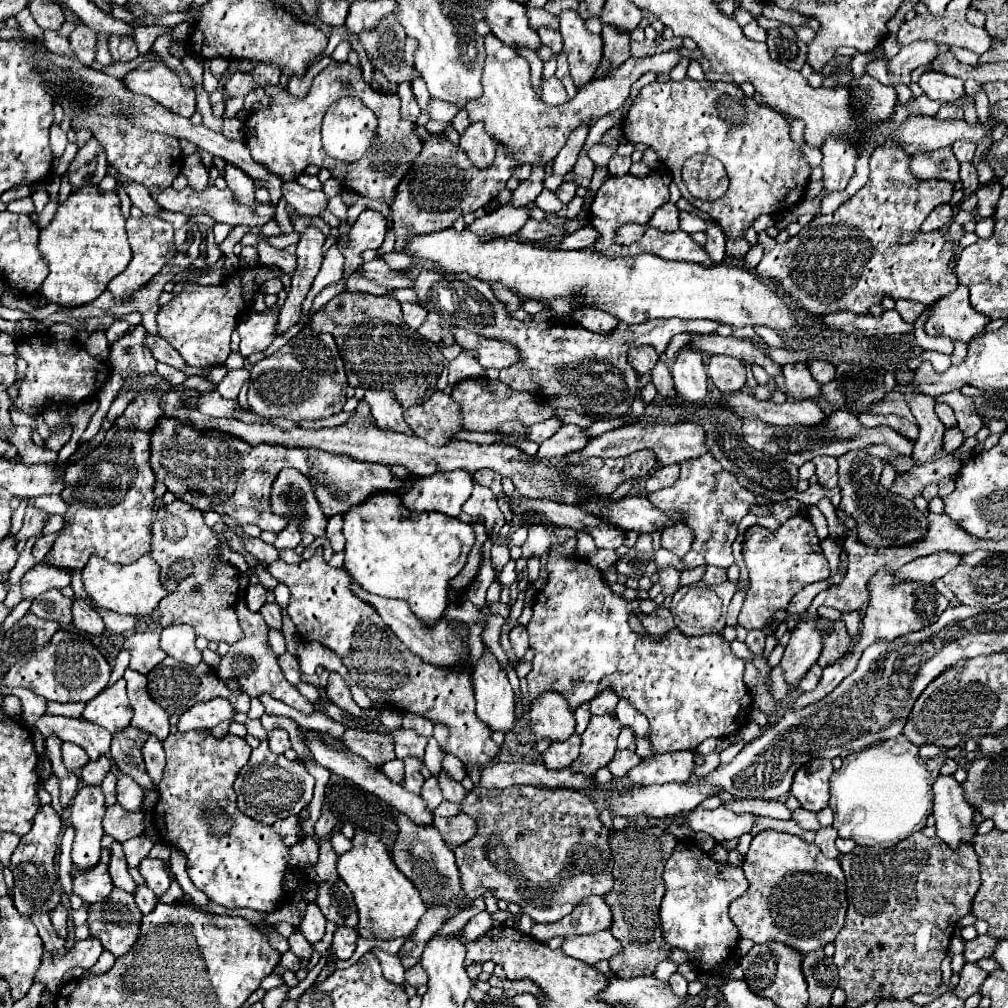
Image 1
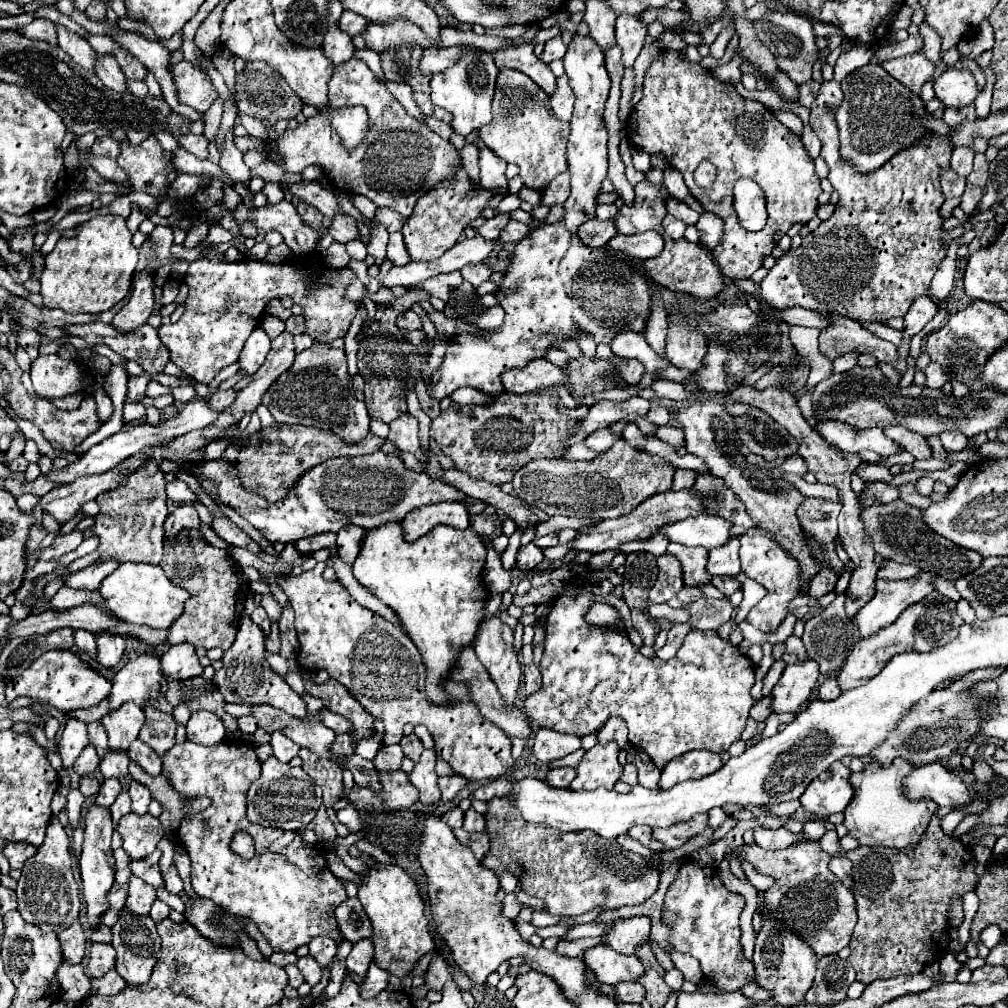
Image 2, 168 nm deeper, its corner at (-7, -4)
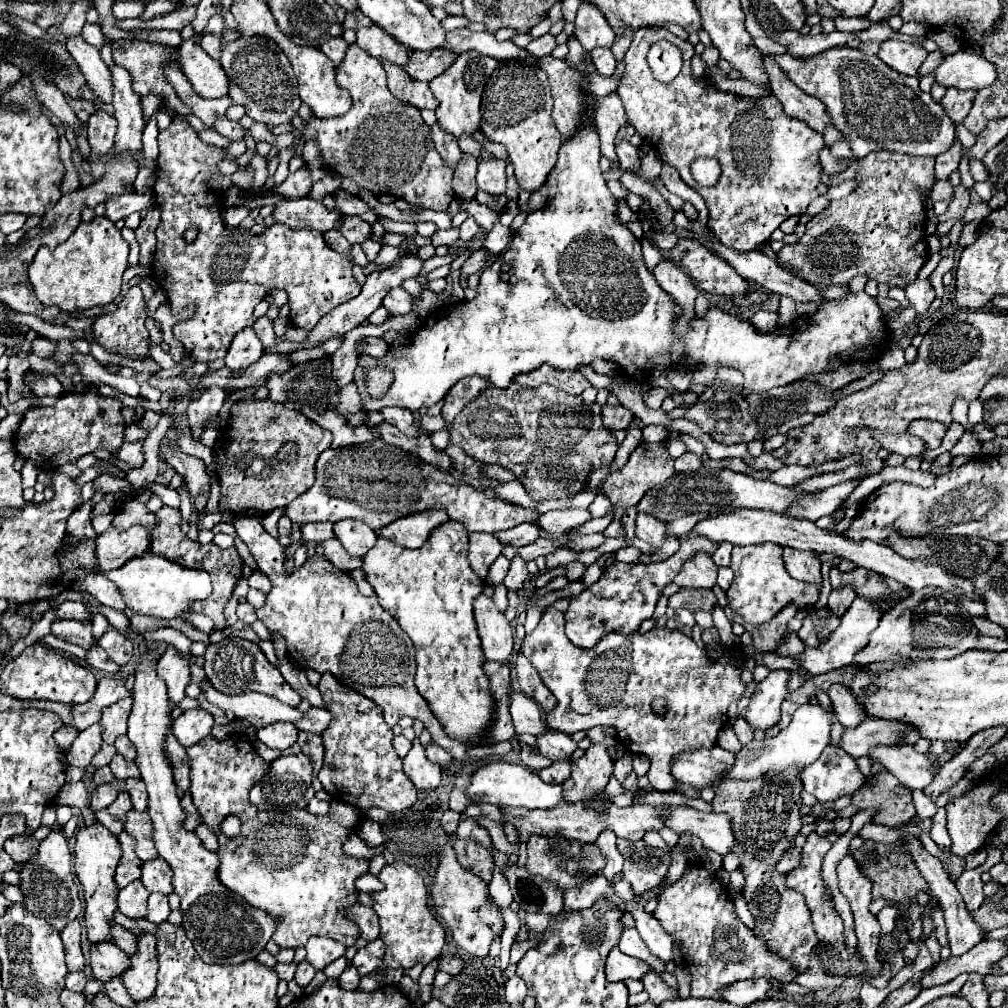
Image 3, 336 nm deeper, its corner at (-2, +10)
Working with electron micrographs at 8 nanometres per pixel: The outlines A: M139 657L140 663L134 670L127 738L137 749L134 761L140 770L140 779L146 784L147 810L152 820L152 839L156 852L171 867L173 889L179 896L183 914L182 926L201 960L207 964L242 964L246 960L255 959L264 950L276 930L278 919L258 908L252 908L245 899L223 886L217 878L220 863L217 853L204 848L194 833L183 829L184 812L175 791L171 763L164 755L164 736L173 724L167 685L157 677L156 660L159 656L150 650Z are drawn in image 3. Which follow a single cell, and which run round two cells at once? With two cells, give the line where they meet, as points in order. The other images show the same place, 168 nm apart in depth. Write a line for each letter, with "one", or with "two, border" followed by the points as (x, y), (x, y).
A: one

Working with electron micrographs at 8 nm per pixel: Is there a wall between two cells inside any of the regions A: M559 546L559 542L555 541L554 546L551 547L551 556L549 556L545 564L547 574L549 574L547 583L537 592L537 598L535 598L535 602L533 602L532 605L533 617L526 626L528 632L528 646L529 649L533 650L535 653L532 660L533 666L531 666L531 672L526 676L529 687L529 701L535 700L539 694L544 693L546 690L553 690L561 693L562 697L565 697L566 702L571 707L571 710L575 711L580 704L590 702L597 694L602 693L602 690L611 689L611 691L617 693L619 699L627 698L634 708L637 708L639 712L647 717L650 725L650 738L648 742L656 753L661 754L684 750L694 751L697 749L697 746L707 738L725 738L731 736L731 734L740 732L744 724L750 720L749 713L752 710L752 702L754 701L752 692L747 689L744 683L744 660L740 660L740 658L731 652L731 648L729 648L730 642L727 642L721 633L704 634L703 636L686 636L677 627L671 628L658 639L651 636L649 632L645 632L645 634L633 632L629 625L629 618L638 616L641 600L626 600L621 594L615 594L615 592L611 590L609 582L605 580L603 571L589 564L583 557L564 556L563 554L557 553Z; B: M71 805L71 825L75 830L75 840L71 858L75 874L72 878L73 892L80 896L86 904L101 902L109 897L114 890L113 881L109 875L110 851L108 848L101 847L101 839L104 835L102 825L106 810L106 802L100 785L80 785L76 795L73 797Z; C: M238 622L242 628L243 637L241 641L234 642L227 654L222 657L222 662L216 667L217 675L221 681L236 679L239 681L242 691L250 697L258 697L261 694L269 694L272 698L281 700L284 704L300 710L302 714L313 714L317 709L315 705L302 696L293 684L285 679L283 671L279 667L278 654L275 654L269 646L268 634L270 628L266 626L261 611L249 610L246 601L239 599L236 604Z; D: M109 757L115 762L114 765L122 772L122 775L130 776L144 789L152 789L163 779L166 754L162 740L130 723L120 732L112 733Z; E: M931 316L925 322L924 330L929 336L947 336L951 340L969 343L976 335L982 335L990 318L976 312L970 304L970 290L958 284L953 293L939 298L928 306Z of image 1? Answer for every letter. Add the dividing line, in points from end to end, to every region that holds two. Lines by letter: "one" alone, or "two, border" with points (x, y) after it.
A: one
B: two, border (102, 849), (99, 860), (94, 865), (87, 869), (76, 869)
C: one
D: two, border (150, 735), (142, 745), (141, 750), (146, 773), (155, 785)
E: one

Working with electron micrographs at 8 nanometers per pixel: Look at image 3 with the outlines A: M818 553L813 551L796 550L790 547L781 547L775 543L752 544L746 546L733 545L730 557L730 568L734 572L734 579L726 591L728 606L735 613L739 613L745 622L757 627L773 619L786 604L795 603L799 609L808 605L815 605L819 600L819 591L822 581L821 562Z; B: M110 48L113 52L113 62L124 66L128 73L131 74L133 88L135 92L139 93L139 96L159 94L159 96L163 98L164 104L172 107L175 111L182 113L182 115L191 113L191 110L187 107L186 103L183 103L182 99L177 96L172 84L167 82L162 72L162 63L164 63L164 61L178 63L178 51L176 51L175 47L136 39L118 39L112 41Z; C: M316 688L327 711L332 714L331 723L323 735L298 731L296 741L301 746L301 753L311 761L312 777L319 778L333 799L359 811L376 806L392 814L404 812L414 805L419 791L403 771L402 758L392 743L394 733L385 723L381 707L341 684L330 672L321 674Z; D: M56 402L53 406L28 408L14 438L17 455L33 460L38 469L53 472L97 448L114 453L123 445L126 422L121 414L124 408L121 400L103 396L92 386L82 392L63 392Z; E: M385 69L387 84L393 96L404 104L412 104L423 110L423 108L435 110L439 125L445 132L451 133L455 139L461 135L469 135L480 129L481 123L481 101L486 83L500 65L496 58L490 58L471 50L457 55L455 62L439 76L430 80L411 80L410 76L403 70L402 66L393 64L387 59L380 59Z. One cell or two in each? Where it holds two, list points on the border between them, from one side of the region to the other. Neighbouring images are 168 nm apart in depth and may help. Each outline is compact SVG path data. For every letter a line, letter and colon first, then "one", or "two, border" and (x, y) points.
A: two, border (782, 547), (782, 560), (786, 570), (796, 579), (812, 581), (819, 585)
B: one
C: two, border (321, 735), (324, 755), (323, 763), (317, 774), (318, 776)
D: one
E: two, border (429, 80), (429, 89), (437, 101), (436, 110)

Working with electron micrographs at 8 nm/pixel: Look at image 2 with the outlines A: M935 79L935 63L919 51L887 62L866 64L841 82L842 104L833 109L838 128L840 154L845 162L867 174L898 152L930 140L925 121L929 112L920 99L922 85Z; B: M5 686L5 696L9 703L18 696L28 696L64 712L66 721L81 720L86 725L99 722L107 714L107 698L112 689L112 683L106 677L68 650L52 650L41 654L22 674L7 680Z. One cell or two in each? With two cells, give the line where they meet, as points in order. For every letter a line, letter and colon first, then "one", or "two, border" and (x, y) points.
A: two, border (881, 63), (892, 76), (919, 95)
B: two, border (106, 699), (94, 706), (78, 708), (64, 713)

